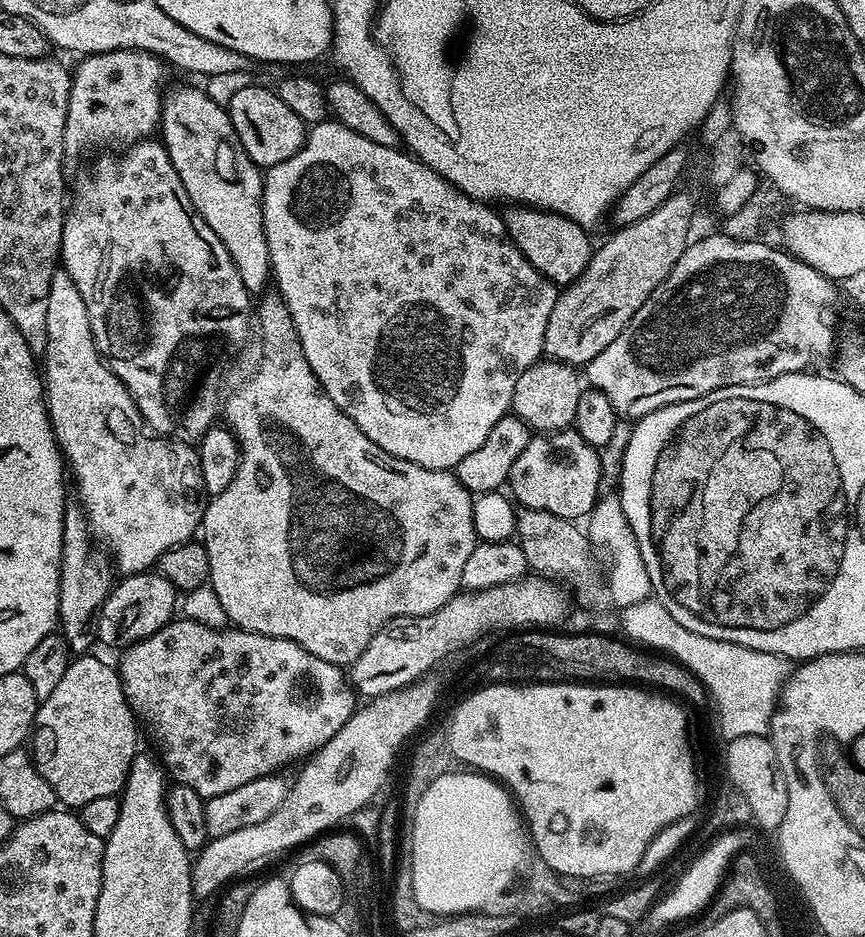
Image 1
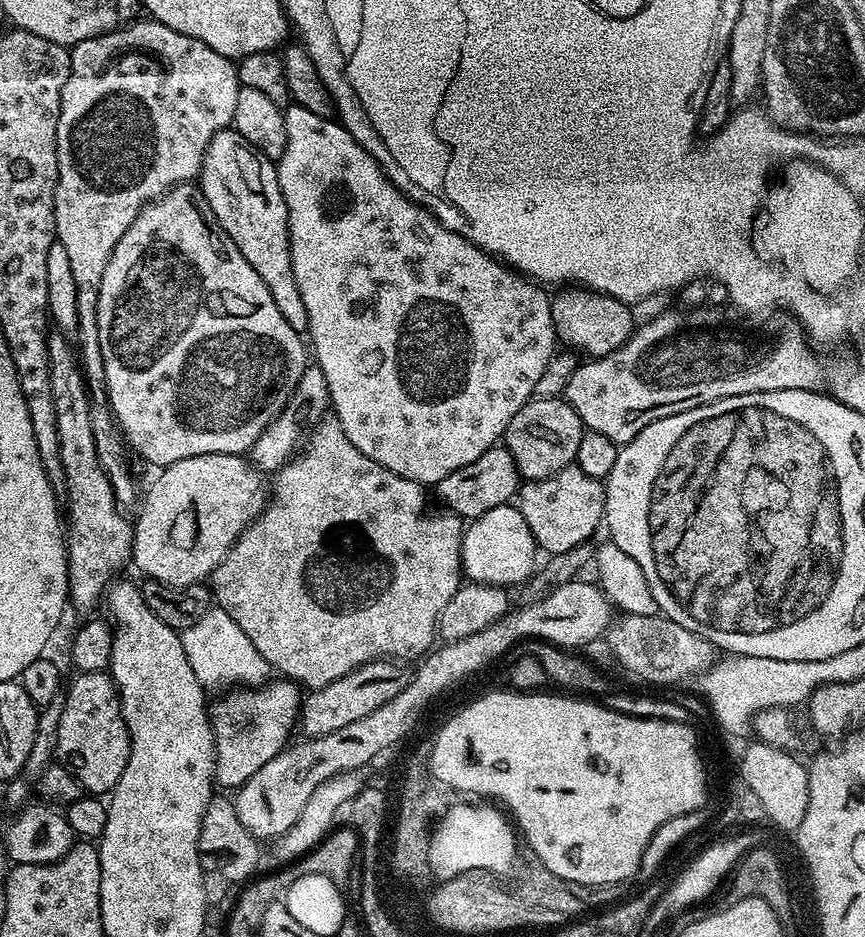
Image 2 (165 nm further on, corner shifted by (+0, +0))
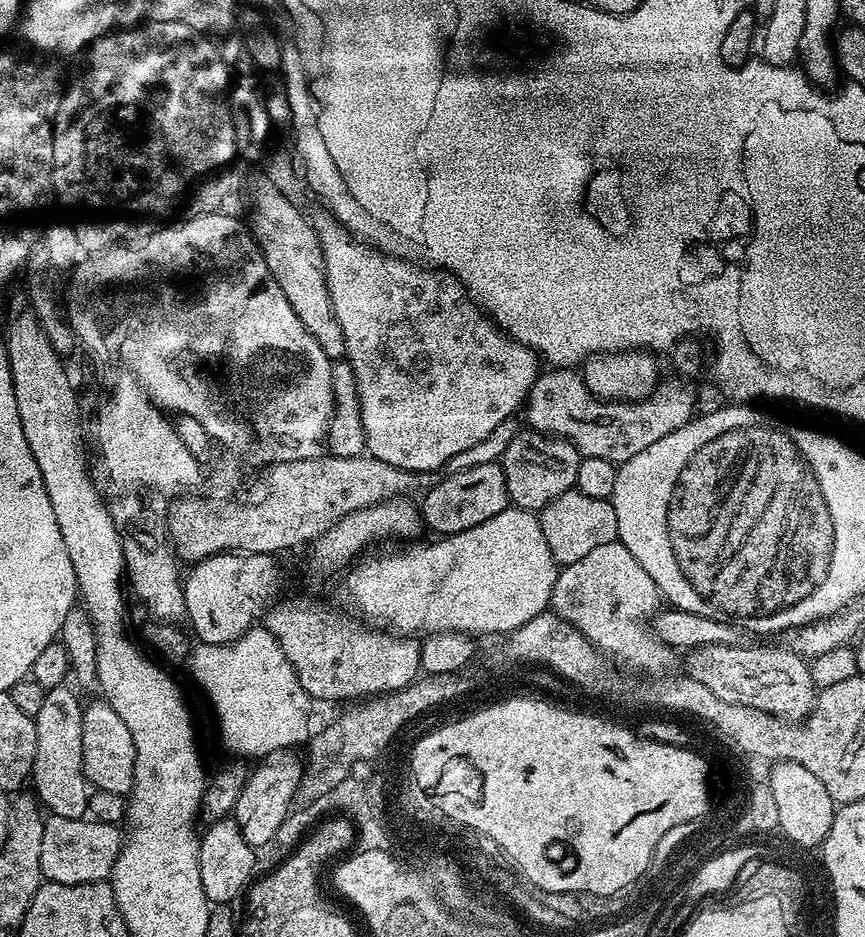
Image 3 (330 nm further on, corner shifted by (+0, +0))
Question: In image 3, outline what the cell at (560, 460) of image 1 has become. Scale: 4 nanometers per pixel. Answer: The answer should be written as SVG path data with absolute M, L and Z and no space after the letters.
M575 490L558 494L538 515L542 534L546 534L546 546L550 546L550 554L560 566L578 562L578 558L590 554L590 550L606 546L618 537L618 514L614 514L611 500L589 498Z

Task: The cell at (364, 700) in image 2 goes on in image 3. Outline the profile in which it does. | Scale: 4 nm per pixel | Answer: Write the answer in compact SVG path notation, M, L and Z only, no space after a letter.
M283 748L263 757L256 769L247 775L244 790L234 809L234 818L242 830L242 838L253 850L270 841L293 811L296 792L304 776L305 761L295 751Z

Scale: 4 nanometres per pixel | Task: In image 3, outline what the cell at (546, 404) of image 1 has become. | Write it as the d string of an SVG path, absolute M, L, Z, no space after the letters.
M521 430L498 461L506 474L509 501L515 507L525 508L527 512L539 513L541 508L554 502L558 494L566 494L575 489L581 459L578 449L568 440L545 436L543 432Z

